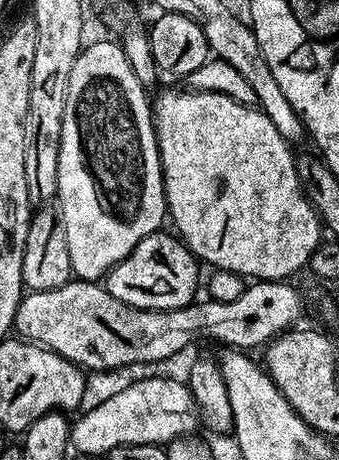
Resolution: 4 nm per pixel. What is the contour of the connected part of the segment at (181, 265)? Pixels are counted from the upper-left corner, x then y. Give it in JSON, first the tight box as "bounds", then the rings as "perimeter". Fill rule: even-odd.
{"bounds":[103,230,199,309],"perimeter":[[[158,230],[147,234],[104,277],[103,286],[119,302],[136,308],[177,309],[194,303],[197,295],[197,267],[199,261],[193,251],[172,231]]]}

